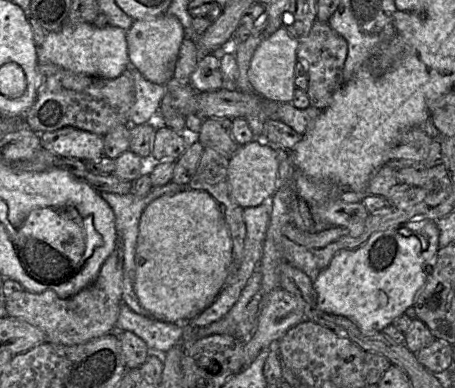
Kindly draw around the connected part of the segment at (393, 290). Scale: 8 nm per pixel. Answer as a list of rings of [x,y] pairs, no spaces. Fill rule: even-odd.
[[[424,219],[377,231],[361,245],[338,251],[314,281],[318,308],[327,314],[349,318],[367,335],[381,332],[403,315],[408,307],[413,306],[435,265],[439,250],[438,239],[439,230],[435,221]]]

